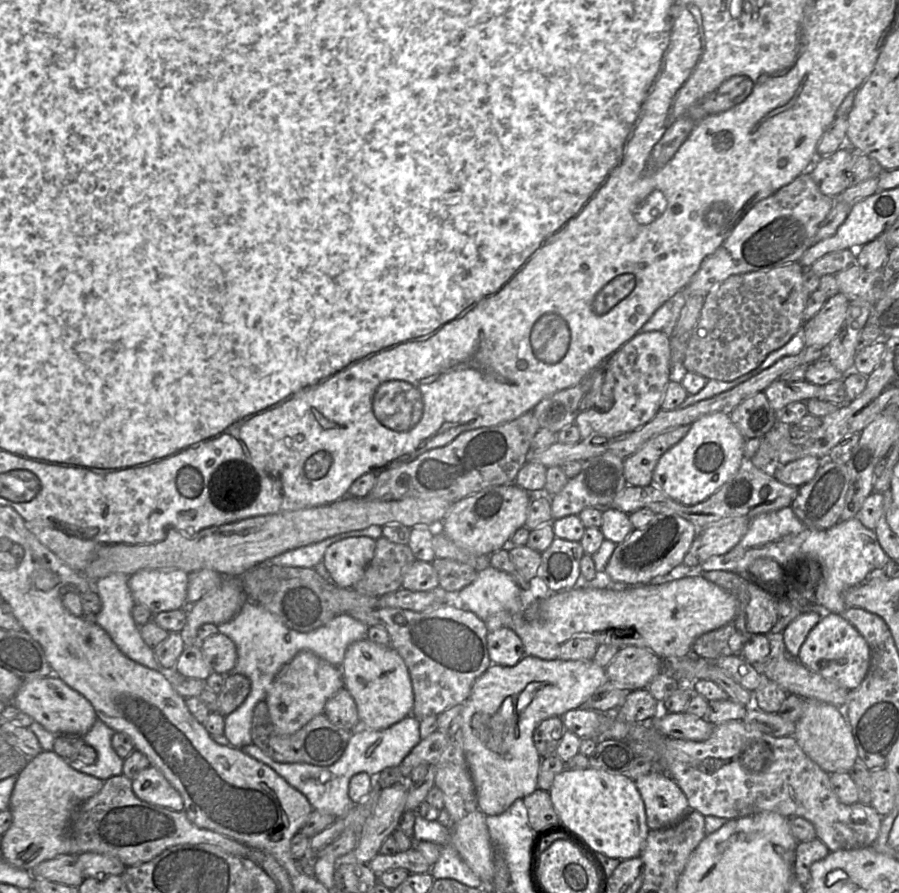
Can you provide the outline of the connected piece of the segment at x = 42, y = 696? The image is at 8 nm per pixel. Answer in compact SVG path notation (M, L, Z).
M53 674L24 680L15 696L14 706L55 735L84 736L98 719L92 704Z

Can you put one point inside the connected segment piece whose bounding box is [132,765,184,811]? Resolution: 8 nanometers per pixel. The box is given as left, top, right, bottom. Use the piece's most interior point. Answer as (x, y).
(150, 785)

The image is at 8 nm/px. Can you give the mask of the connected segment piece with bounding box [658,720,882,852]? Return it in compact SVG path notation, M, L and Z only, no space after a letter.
M742 720L714 725L711 736L701 742L666 737L658 769L678 784L688 799L690 810L728 820L759 812L776 812L787 818L800 816L814 825L817 837L831 852L870 847L880 831L882 817L875 809L860 802L842 803L832 789L830 774L803 751L793 735L775 737L751 728Z

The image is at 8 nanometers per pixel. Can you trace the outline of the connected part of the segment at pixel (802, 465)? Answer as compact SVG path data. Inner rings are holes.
M807 456L785 465L773 465L768 470L781 483L800 487L814 478L822 463L817 457Z

